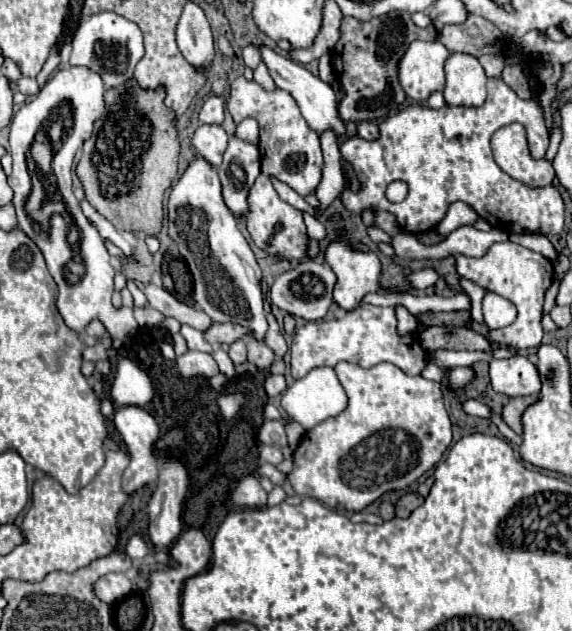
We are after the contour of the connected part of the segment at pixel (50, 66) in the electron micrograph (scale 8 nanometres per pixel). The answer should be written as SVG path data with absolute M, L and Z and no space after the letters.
M55 52L49 56L45 62L41 72L37 76L37 80L40 86L44 85L46 81L52 76L61 62L61 56L59 52Z

